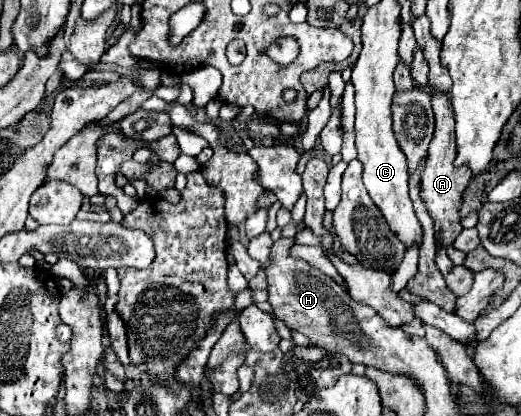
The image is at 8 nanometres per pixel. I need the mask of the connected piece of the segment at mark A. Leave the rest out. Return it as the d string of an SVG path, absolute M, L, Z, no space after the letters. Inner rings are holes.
M433 88L431 104L433 104L433 112L435 112L435 132L433 132L433 140L429 146L429 158L425 162L425 170L421 174L421 198L423 198L431 218L435 222L437 236L443 242L443 246L437 250L435 262L437 262L441 274L447 276L449 270L453 268L453 264L451 264L449 256L445 254L445 246L453 244L455 238L463 230L461 216L459 216L459 204L463 198L463 190L471 182L471 170L469 170L469 166L455 166L455 156L457 156L457 150L455 150L455 114L451 110L449 94L443 94L443 92Z

